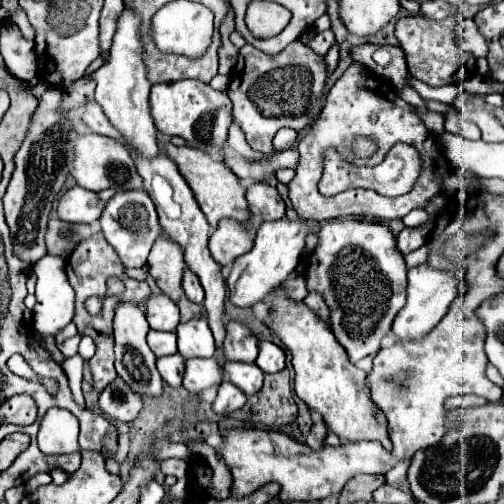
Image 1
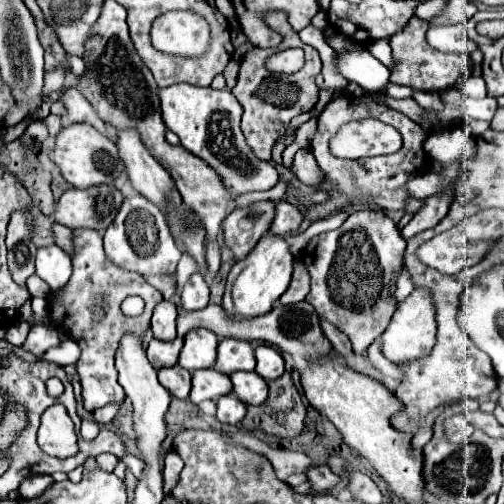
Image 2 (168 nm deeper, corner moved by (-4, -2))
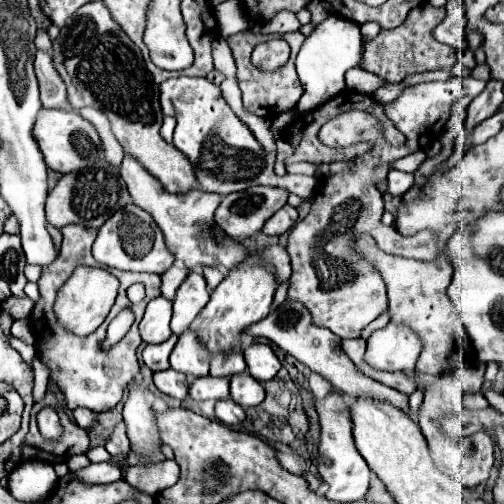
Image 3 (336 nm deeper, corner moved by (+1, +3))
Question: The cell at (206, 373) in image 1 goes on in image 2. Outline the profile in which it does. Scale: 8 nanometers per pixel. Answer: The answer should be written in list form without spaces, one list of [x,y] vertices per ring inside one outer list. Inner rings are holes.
[[[199,369],[193,373],[193,385],[191,385],[191,401],[201,403],[205,399],[217,401],[223,395],[229,395],[231,389],[231,379],[225,377],[223,373],[217,373],[215,369]]]

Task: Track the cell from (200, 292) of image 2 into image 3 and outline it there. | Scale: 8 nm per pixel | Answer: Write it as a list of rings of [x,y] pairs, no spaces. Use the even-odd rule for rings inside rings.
[[[190,272],[186,276],[186,280],[180,284],[180,288],[176,290],[174,314],[172,314],[172,322],[170,322],[172,332],[182,334],[184,330],[188,330],[190,324],[194,322],[194,318],[198,316],[198,312],[206,306],[208,298],[210,296],[206,292],[204,276],[198,272]]]

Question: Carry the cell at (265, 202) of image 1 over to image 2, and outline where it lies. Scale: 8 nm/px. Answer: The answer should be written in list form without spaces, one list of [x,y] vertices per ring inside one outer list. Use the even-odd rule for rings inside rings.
[[[279,201],[277,207],[275,207],[275,219],[273,219],[273,225],[271,225],[269,231],[273,235],[283,237],[283,235],[295,233],[301,227],[301,221],[303,221],[303,215],[293,203]]]

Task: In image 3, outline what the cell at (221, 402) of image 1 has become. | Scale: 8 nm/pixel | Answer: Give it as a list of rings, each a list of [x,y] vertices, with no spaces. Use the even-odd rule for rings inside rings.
[[[218,400],[216,402],[216,418],[228,426],[234,426],[234,424],[240,424],[246,414],[242,410],[242,406],[238,406],[234,400]]]

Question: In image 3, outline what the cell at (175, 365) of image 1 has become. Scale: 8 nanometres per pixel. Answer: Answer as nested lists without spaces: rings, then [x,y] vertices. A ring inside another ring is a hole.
[[[172,368],[154,372],[154,384],[156,384],[156,388],[160,392],[164,392],[164,394],[168,394],[172,398],[178,398],[178,400],[184,400],[186,394],[188,394],[186,376],[182,372],[172,370]]]

